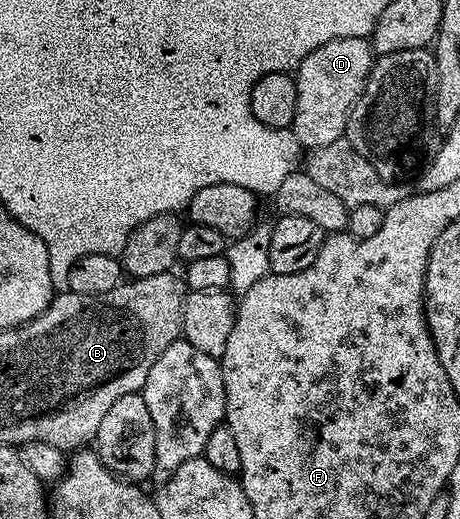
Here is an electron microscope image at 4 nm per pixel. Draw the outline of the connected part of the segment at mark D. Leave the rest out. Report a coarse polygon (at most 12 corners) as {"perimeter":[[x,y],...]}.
{"perimeter":[[368,39],[318,45],[295,68],[301,148],[346,135],[374,52]]}

